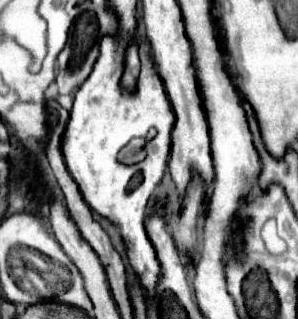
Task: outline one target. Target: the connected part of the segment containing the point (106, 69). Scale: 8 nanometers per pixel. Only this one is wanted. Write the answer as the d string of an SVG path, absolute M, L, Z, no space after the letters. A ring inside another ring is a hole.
M101 39L101 55L87 77L87 81L75 93L71 117L65 129L63 139L63 157L65 165L79 185L79 191L87 205L99 215L107 217L115 227L119 227L121 237L127 245L131 269L145 293L149 293L159 281L159 263L155 257L155 249L147 239L143 219L149 197L159 185L171 143L171 127L175 123L175 115L171 111L165 89L161 87L161 79L157 79L157 71L153 71L153 61L147 55L147 47L139 45L141 51L141 75L135 93L125 93L119 85L123 65L121 53L125 51L125 39ZM155 129L155 137L145 145L145 159L139 163L121 163L117 159L119 151L135 137L147 137L147 133Z

